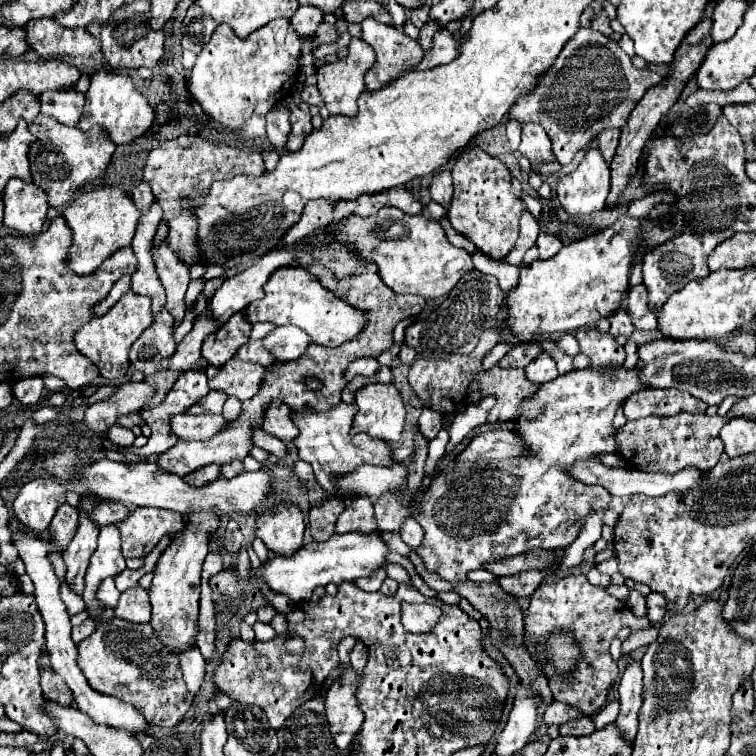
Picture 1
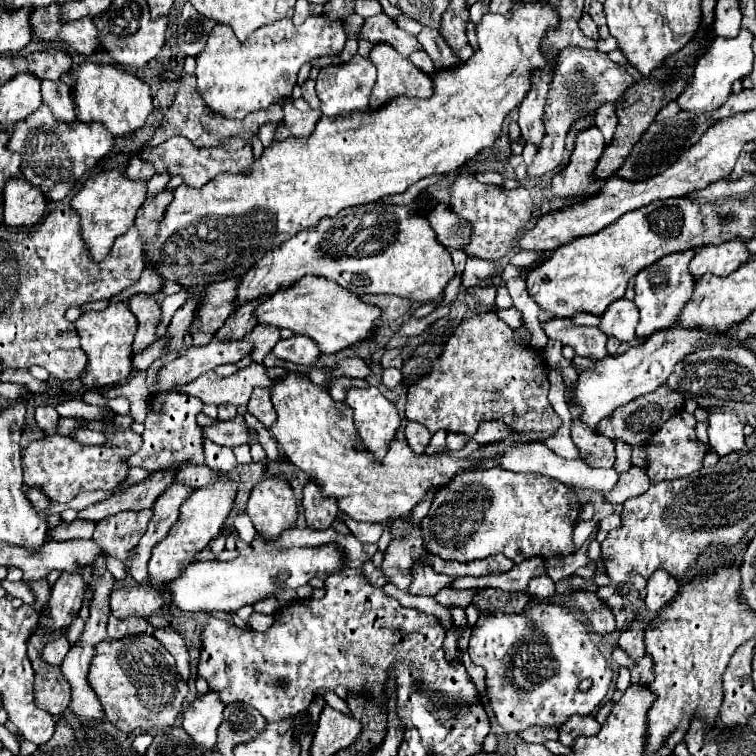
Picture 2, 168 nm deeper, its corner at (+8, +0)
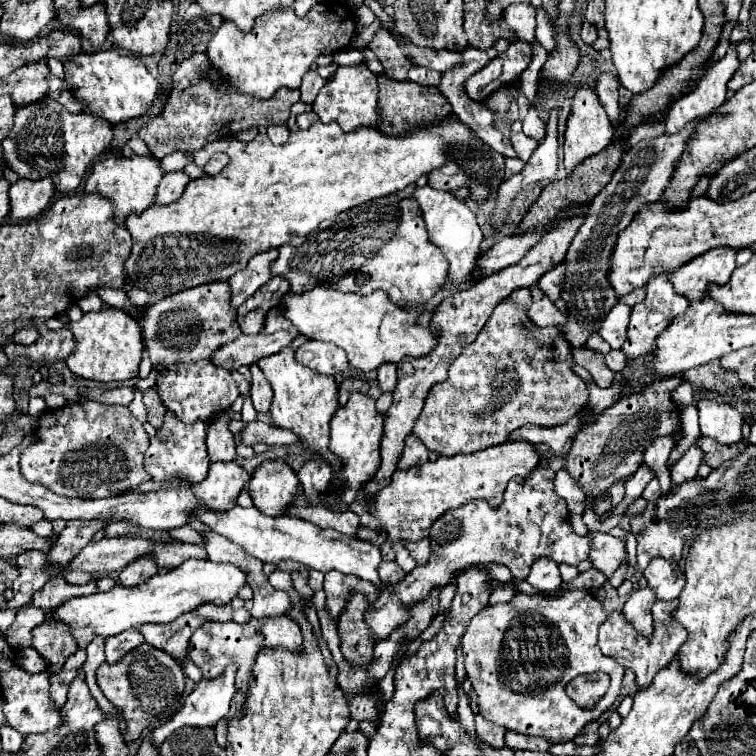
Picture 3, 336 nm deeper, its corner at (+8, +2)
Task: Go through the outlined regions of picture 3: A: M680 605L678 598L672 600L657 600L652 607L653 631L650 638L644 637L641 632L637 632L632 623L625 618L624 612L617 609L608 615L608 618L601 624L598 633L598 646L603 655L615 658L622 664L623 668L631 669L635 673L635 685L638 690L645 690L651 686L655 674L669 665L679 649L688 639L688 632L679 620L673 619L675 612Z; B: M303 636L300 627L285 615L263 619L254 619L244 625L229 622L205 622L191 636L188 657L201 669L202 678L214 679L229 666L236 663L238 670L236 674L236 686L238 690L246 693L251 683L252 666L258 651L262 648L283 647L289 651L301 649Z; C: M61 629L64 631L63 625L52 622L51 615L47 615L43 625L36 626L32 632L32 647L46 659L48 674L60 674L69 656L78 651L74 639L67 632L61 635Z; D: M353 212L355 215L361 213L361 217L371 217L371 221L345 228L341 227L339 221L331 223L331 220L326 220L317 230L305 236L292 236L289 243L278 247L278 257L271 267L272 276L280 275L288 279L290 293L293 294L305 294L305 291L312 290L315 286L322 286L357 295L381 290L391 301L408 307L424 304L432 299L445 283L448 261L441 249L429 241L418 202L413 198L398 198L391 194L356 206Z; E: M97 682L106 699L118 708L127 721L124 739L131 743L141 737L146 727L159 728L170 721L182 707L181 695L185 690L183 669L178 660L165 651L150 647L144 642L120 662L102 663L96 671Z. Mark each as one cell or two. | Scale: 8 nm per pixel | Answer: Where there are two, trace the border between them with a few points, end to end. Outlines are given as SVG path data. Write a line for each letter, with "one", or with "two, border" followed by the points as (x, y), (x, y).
A: one
B: one
C: one
D: one
E: one

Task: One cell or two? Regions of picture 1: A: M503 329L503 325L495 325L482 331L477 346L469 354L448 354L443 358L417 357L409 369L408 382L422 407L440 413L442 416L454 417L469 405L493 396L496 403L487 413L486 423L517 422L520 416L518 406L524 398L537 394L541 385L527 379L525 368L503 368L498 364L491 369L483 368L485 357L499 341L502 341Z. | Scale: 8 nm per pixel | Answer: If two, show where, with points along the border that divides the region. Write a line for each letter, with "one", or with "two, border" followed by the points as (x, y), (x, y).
A: one

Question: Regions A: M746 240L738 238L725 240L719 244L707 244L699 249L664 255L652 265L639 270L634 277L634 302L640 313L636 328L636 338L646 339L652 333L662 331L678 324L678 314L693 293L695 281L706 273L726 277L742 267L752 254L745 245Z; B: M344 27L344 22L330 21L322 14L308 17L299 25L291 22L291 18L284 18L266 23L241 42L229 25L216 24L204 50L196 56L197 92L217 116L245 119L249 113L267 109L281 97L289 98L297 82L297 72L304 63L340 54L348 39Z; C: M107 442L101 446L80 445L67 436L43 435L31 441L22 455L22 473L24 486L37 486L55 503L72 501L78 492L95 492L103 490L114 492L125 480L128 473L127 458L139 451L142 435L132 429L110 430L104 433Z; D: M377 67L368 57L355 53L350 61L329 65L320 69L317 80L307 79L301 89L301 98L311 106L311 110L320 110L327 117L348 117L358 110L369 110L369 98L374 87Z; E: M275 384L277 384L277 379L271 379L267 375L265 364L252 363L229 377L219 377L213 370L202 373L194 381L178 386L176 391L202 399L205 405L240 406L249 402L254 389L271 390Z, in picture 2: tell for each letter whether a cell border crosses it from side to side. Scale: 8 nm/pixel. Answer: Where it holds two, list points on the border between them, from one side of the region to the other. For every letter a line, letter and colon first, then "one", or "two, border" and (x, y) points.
A: two, border (697, 249), (688, 264), (688, 271), (695, 279)
B: one
C: one
D: two, border (316, 81), (315, 93), (320, 109)
E: one

